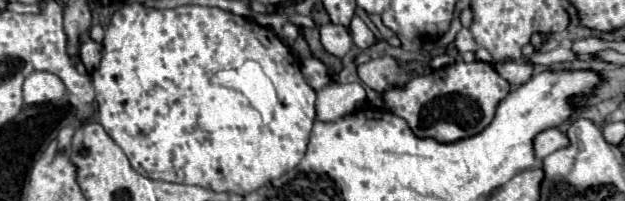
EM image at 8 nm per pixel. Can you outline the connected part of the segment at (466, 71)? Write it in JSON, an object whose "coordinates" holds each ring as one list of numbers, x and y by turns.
{"coordinates":[[457,60,445,68,431,72,429,76,413,78,405,88,393,88,383,94,385,106,405,118,413,132,423,138,435,138,439,142,455,142,479,134,495,116,497,104,509,94,511,84,503,80,493,64,487,62,463,62]]}

